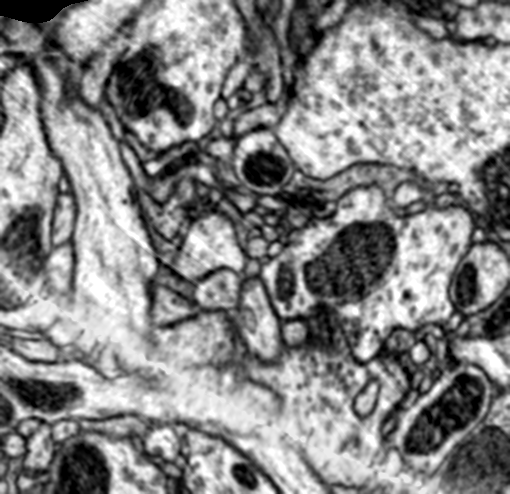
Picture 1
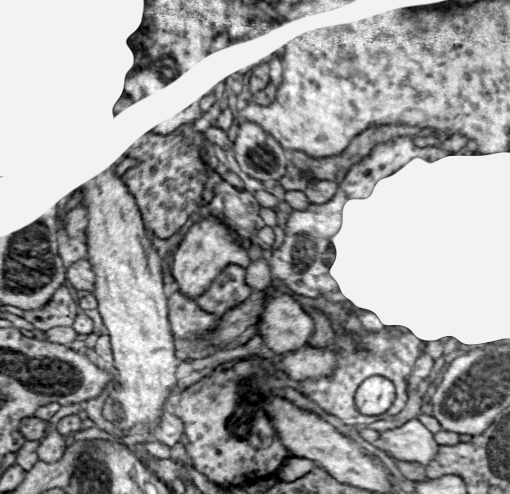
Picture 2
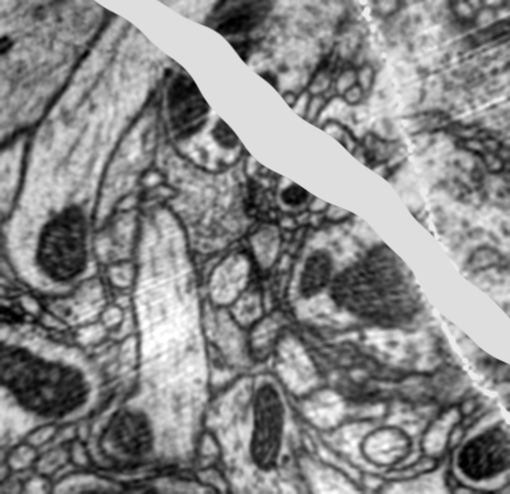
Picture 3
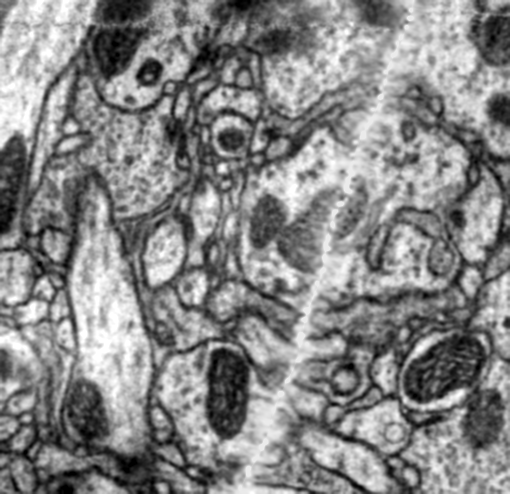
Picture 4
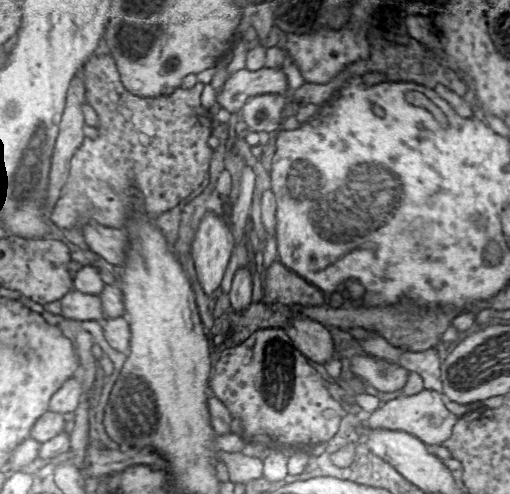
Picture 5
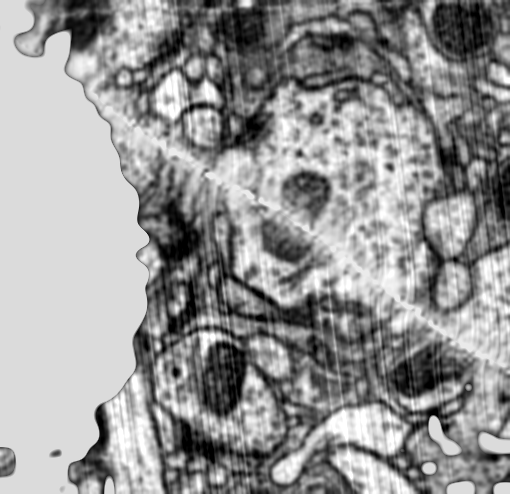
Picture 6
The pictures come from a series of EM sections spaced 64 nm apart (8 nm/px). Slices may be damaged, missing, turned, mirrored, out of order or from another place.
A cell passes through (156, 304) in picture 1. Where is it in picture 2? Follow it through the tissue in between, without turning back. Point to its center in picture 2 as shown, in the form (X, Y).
(185, 318)

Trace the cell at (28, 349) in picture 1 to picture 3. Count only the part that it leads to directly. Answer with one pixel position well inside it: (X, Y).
(92, 334)

